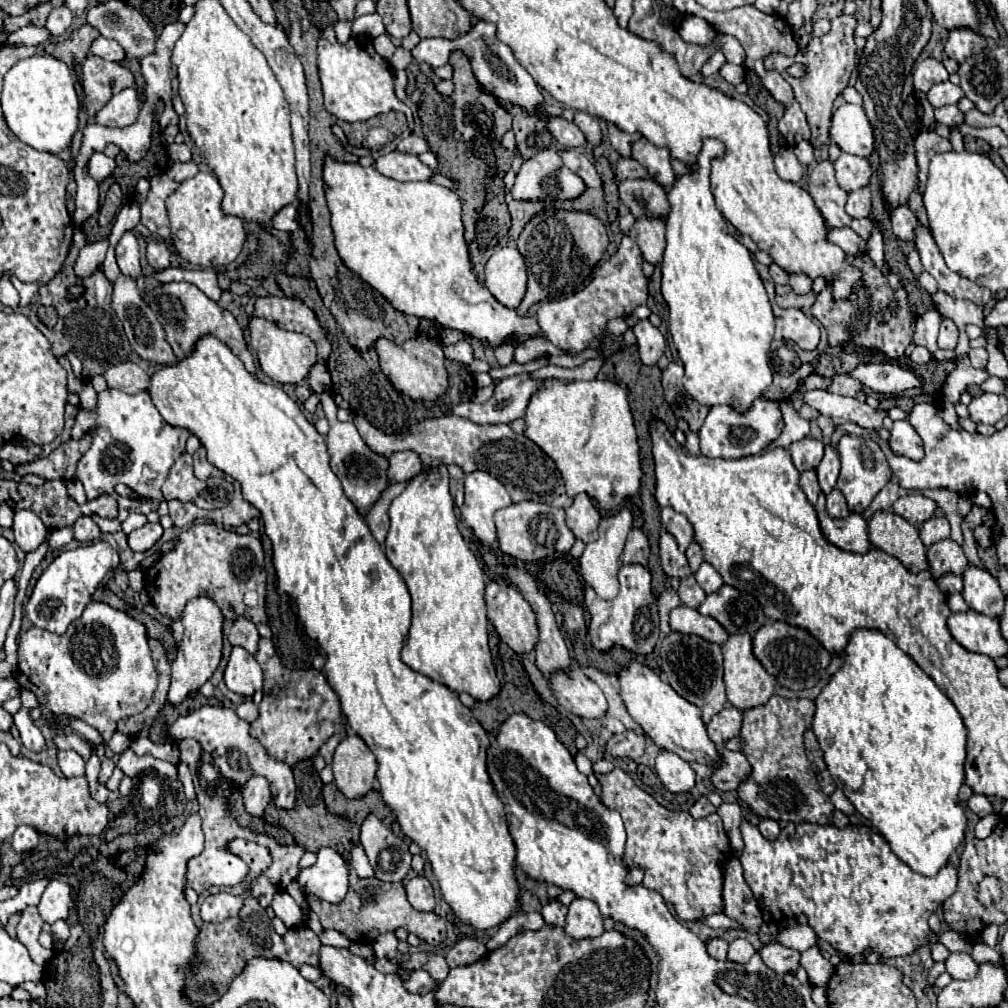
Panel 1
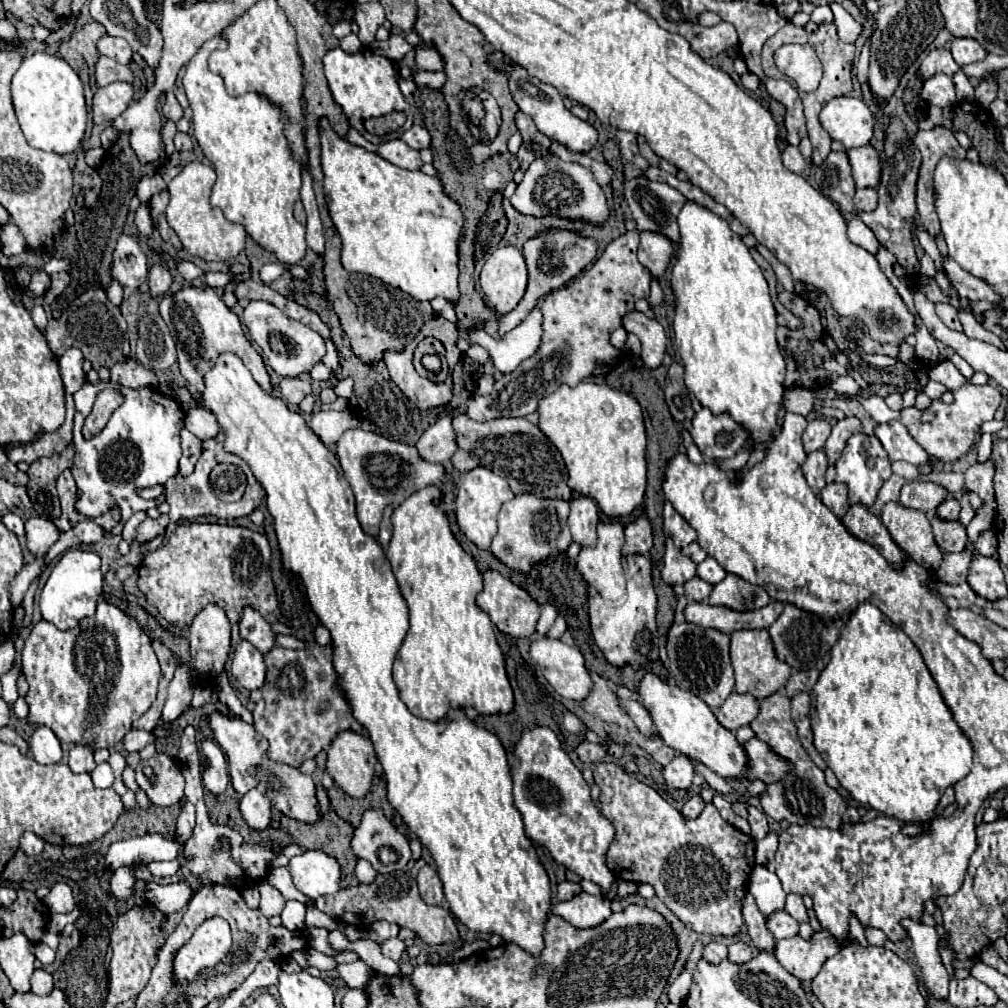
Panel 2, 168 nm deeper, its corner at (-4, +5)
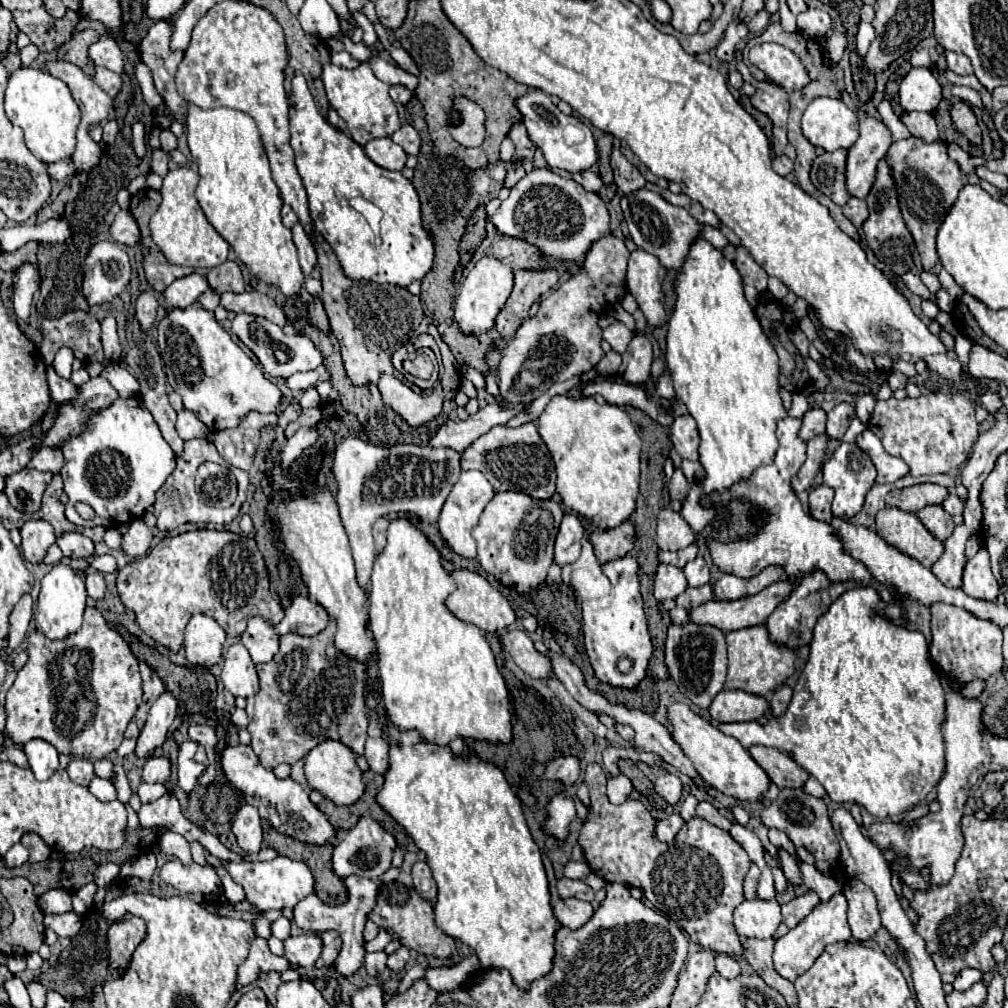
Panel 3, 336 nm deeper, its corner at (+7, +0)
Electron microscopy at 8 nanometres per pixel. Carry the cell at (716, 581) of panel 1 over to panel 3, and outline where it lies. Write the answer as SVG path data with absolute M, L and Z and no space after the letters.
M697 555L693 561L689 561L683 567L683 573L687 577L689 587L701 587L701 585L709 583L709 565L705 563L705 559L701 555Z

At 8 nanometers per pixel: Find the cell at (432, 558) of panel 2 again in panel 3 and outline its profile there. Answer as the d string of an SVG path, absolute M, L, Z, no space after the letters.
M405 517L391 521L387 545L373 565L369 589L369 629L377 647L377 665L387 723L395 725L399 731L415 729L421 739L439 747L449 745L455 737L473 741L481 739L487 743L509 743L513 737L509 691L495 665L493 651L481 631L471 623L463 623L445 607L443 601L453 589L455 583L443 569L441 555L429 543L429 539Z

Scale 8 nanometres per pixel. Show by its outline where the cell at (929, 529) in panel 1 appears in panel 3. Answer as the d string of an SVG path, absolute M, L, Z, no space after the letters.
M951 493L941 505L943 505L943 509L945 509L947 513L951 513L951 515L961 515L963 509L965 509L965 501L959 499L955 493Z

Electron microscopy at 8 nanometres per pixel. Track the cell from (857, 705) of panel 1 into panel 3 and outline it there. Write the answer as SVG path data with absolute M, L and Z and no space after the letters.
M855 587L849 589L845 593L841 593L831 607L827 609L827 613L823 613L817 619L817 625L813 629L813 639L811 639L811 651L809 651L809 659L807 665L803 667L797 685L793 689L793 699L787 707L787 711L779 717L767 717L767 723L759 723L759 721L745 721L745 723L719 723L715 719L709 717L711 725L715 725L717 729L721 729L725 735L731 735L735 739L741 741L741 745L745 749L753 747L753 745L765 745L765 747L775 747L779 751L791 753L791 757L803 767L807 769L809 775L813 775L827 791L827 795L837 801L837 803L859 803L863 805L871 815L875 817L889 817L889 815L899 815L903 813L903 807L913 807L919 801L923 801L927 797L927 793L933 789L933 785L937 785L937 781L943 777L945 773L945 743L943 743L943 735L941 735L941 725L945 721L945 691L941 687L941 679L935 673L931 659L927 655L927 641L925 635L921 631L911 631L907 627L895 625L893 619L899 619L899 609L903 607L901 603L889 603L883 601L881 595L877 595L875 587Z

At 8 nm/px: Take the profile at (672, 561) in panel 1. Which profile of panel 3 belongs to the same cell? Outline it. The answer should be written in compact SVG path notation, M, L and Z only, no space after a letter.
M659 565L653 583L653 595L657 601L677 599L687 589L687 579L679 567Z

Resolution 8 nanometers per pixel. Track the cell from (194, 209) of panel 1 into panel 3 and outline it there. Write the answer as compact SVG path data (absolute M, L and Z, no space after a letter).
M177 167L165 175L161 187L161 197L163 197L161 205L149 221L151 239L167 257L167 261L173 265L217 267L227 259L229 243L205 219L205 213L201 211L195 199L197 183L199 183L199 173L195 173L191 167Z

